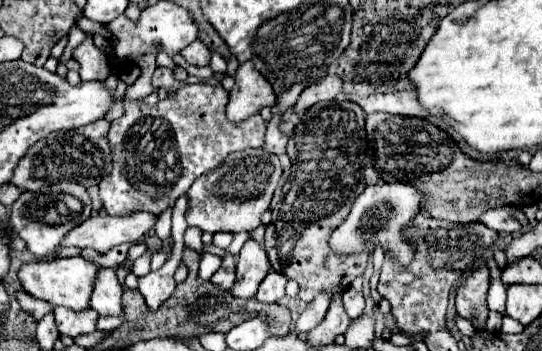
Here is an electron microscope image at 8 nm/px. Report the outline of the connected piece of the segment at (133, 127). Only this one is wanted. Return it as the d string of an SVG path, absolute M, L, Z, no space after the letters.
M169 68L155 70L153 86L155 88L165 86L167 90L175 90L177 94L175 94L175 98L159 100L153 108L149 108L145 102L125 100L125 116L111 122L109 144L113 148L113 170L99 184L99 188L101 188L99 196L105 204L107 214L111 214L111 216L127 216L131 212L151 212L151 214L159 216L169 206L173 206L179 196L187 194L187 190L195 178L217 168L231 152L245 150L245 148L259 148L259 150L265 148L265 120L261 118L261 114L253 114L239 124L229 122L227 114L225 114L225 106L229 102L229 92L223 86L179 82L179 80L173 80L173 72Z

